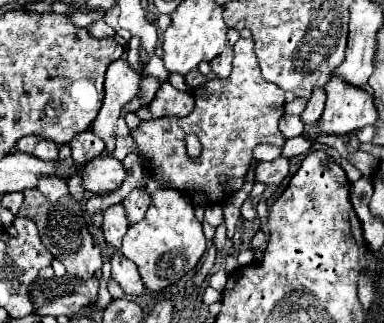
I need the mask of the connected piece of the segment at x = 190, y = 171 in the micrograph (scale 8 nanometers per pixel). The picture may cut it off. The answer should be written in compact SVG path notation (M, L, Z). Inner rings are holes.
M239 39L233 45L235 59L231 75L227 79L207 81L203 87L197 87L195 109L187 117L143 121L133 131L145 167L153 169L157 177L167 179L171 189L185 191L195 205L225 203L231 193L241 189L253 159L253 147L259 143L285 143L285 137L277 127L285 113L285 91L269 81L263 81L253 45L253 39ZM191 133L199 137L203 147L197 161L191 161L185 151L185 137Z

